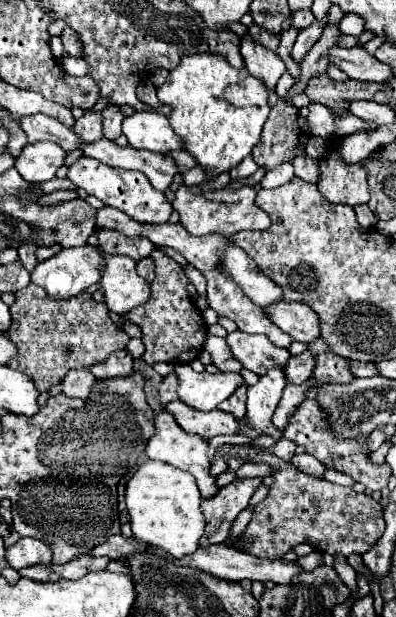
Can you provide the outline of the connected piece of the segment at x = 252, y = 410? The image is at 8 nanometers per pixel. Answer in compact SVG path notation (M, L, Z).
M282 367L268 369L268 373L262 375L256 385L248 387L246 423L258 431L272 435L276 441L282 439L282 433L272 425L270 419L282 397L284 387L286 387L286 377Z

